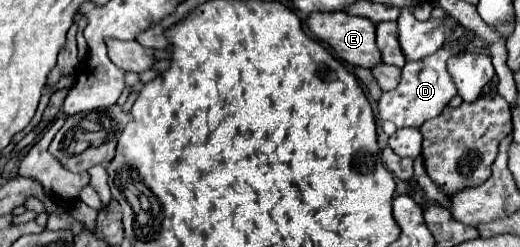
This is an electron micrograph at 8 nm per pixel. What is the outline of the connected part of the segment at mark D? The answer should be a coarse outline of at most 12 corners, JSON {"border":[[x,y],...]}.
{"border":[[462,46],[406,62],[380,120],[418,128],[456,96],[446,58]]}

